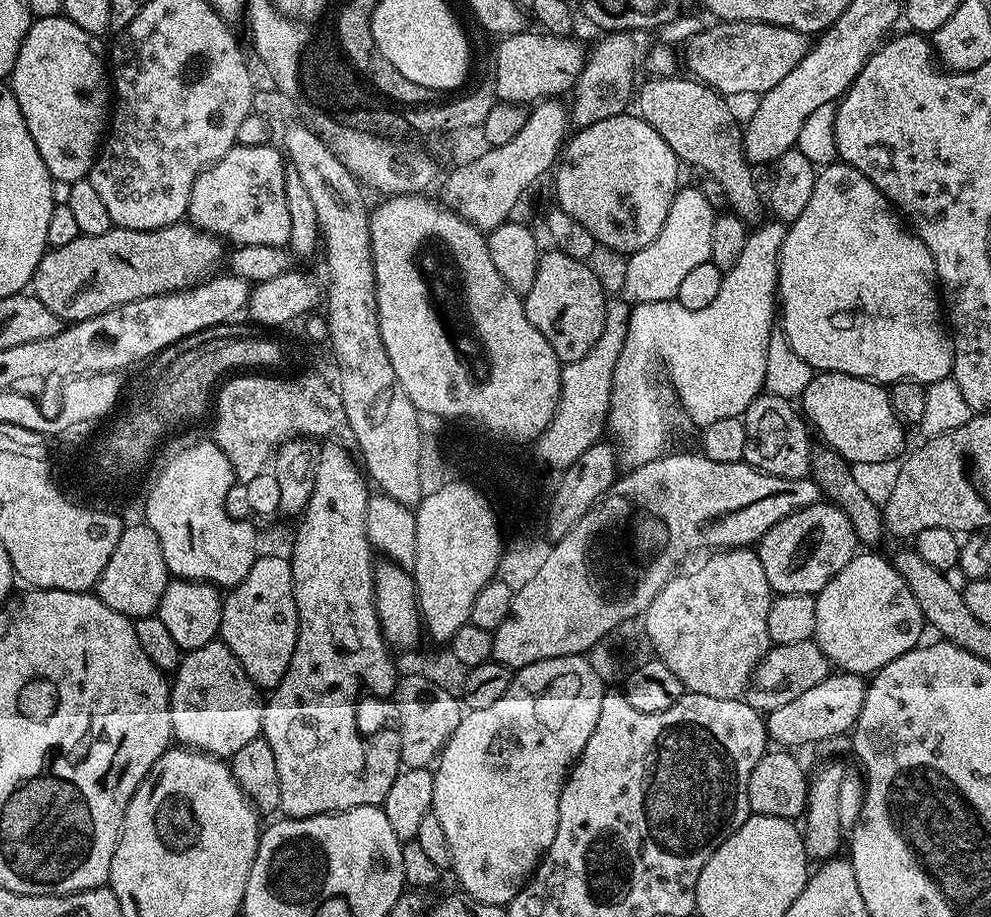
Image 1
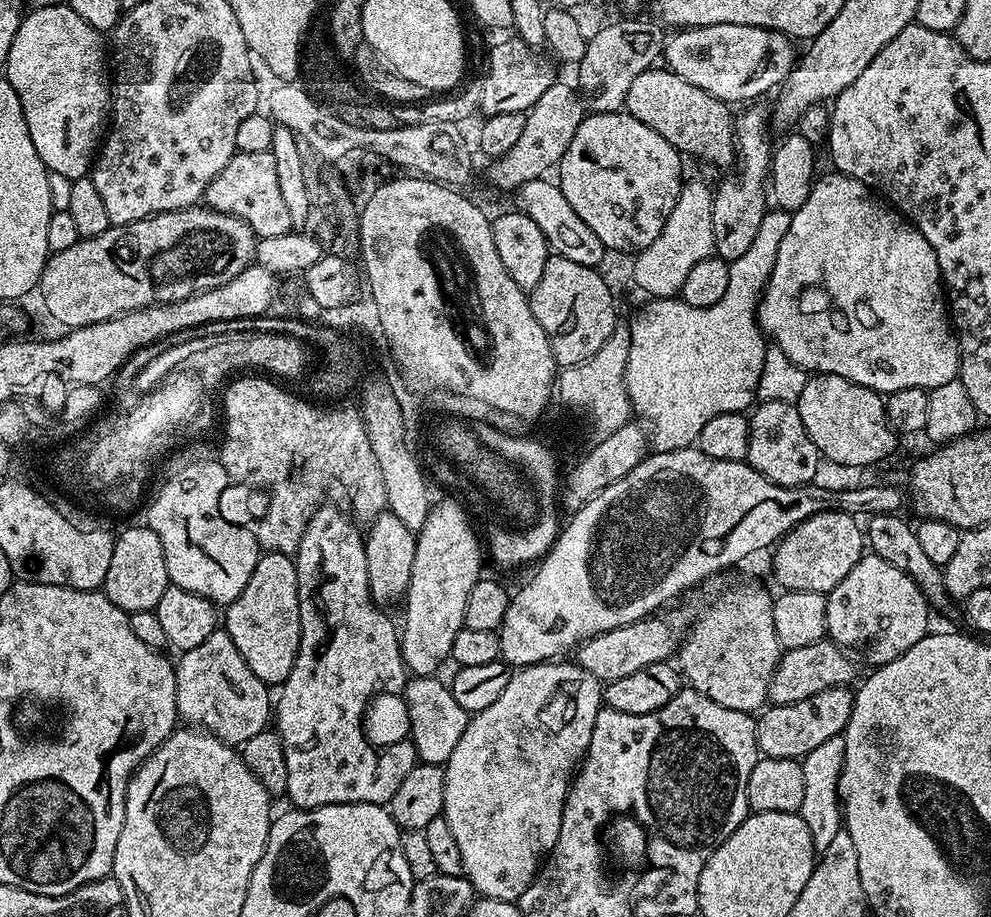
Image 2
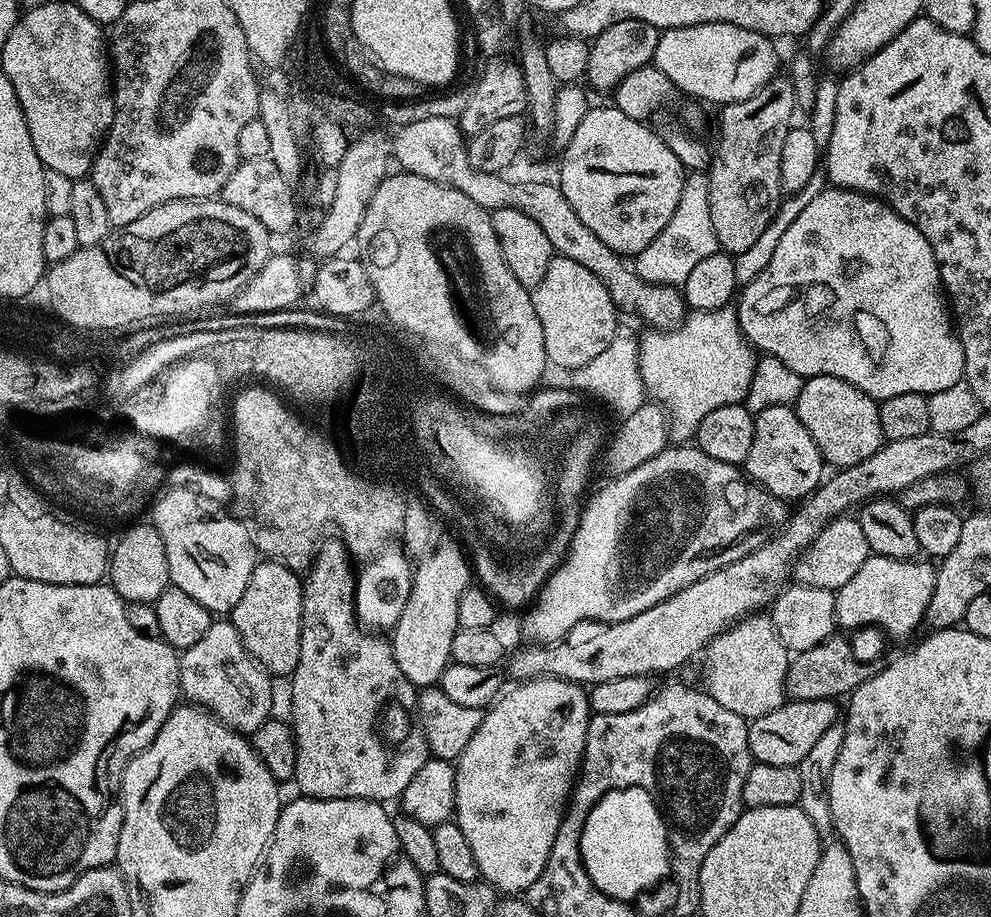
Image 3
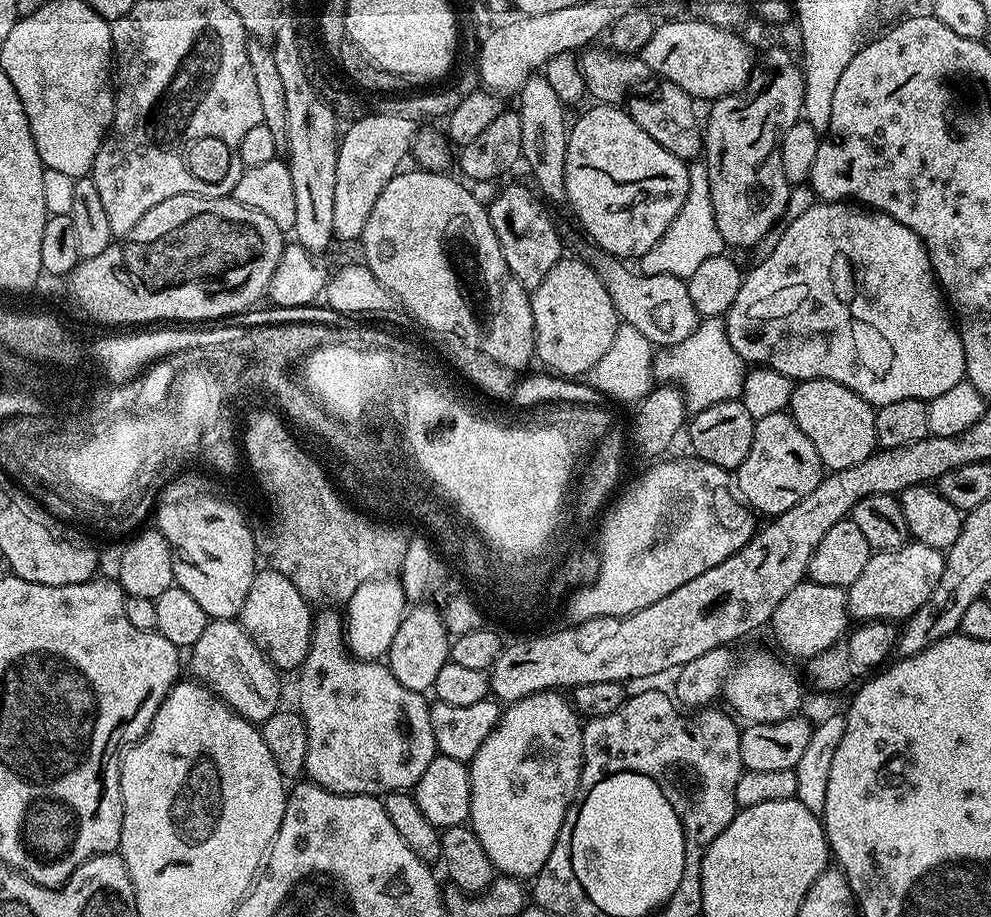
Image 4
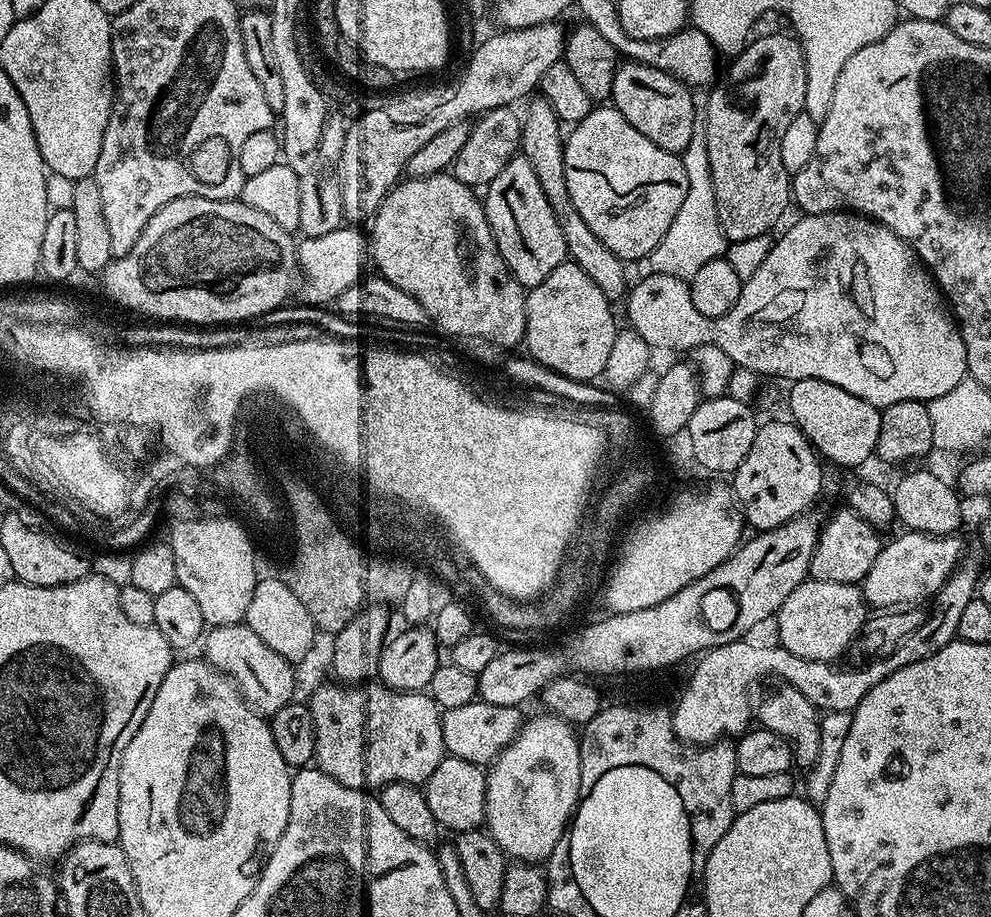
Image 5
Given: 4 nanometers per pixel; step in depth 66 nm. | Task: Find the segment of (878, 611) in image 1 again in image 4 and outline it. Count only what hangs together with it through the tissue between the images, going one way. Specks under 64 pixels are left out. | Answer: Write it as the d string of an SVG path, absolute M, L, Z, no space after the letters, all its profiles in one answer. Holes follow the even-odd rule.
M909 542L901 548L895 548L889 552L873 551L872 557L866 562L865 568L862 569L862 574L858 574L858 578L854 578L852 585L846 589L849 617L856 622L903 622L907 620L924 605L926 598L930 598L938 578L942 578L944 557L945 553L941 549L915 542Z

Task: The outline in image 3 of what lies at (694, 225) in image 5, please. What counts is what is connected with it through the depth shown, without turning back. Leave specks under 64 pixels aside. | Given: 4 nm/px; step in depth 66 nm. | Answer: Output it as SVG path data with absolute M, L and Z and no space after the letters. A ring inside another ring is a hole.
M689 171L684 177L682 186L682 198L678 198L678 206L670 222L642 250L634 257L634 271L646 282L651 284L671 284L682 286L690 270L702 262L702 258L710 258L710 254L718 251L716 239L714 238L714 226L710 223L710 190L708 189L708 178L703 172Z

